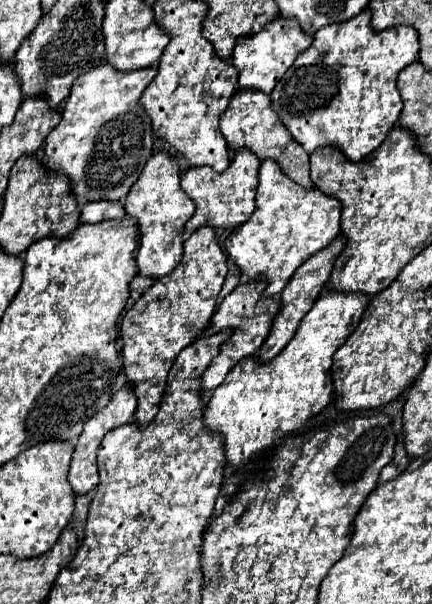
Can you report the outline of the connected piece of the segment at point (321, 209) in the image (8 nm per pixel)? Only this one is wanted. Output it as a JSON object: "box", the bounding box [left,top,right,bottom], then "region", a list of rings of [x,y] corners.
{"box":[224,159,342,295],"region":[[[264,159],[256,193],[256,211],[246,223],[228,235],[224,245],[230,259],[244,275],[250,279],[268,279],[264,295],[280,295],[294,271],[340,235],[340,213],[342,203],[338,199],[316,187],[304,189],[302,185],[296,185],[288,175],[284,175],[276,161]]]}

